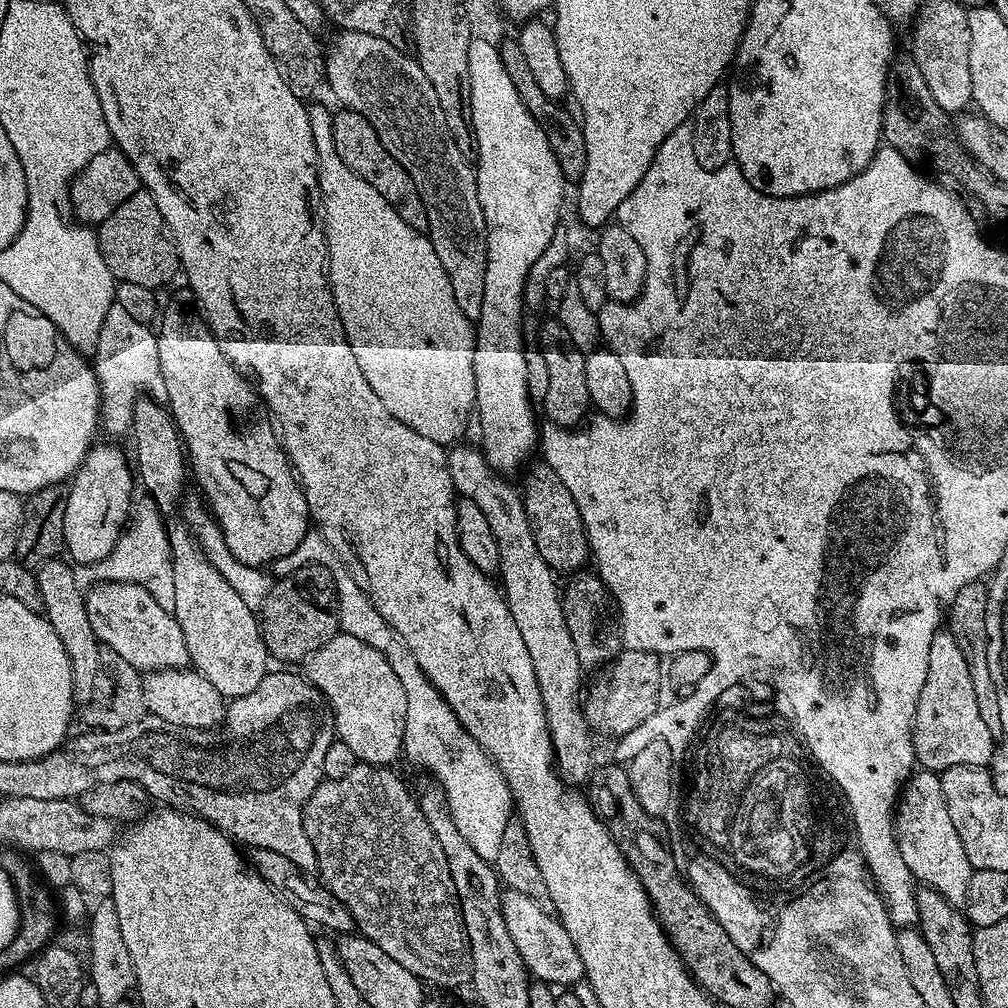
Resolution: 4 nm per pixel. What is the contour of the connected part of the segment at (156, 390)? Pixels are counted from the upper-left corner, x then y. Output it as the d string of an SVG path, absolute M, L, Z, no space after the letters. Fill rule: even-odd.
M113 303L102 322L94 353L96 377L100 383L100 424L112 436L127 437L132 431L132 405L142 394L164 396L164 379L158 362L156 332L137 322L122 306Z

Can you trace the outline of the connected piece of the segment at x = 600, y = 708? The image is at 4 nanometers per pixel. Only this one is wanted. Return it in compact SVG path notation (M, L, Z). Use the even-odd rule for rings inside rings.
M629 648L621 651L620 655L607 665L606 670L599 673L592 693L587 693L584 715L589 725L608 736L624 736L632 734L642 724L647 724L651 716L656 714L660 706L659 690L661 679L666 668L661 653L643 652ZM648 668L659 668L659 672L648 672Z

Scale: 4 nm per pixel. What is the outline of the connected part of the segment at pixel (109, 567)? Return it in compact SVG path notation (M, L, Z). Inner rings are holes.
M151 502L137 503L124 533L118 538L114 550L97 564L91 565L92 580L103 582L117 580L142 586L158 602L158 606L169 610L174 606L174 570L172 569L172 550L169 529L164 526L165 517Z

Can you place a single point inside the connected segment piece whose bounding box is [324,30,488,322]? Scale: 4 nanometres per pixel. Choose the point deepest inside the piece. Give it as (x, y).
(368, 76)

